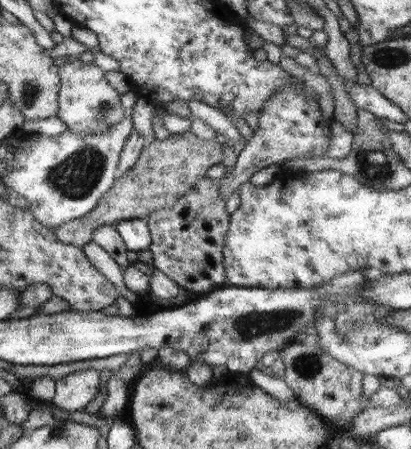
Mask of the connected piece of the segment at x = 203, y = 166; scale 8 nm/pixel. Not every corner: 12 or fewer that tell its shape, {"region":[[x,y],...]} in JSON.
{"region":[[217,139],[153,140],[93,211],[53,229],[84,249],[100,226],[173,207],[211,167]]}

